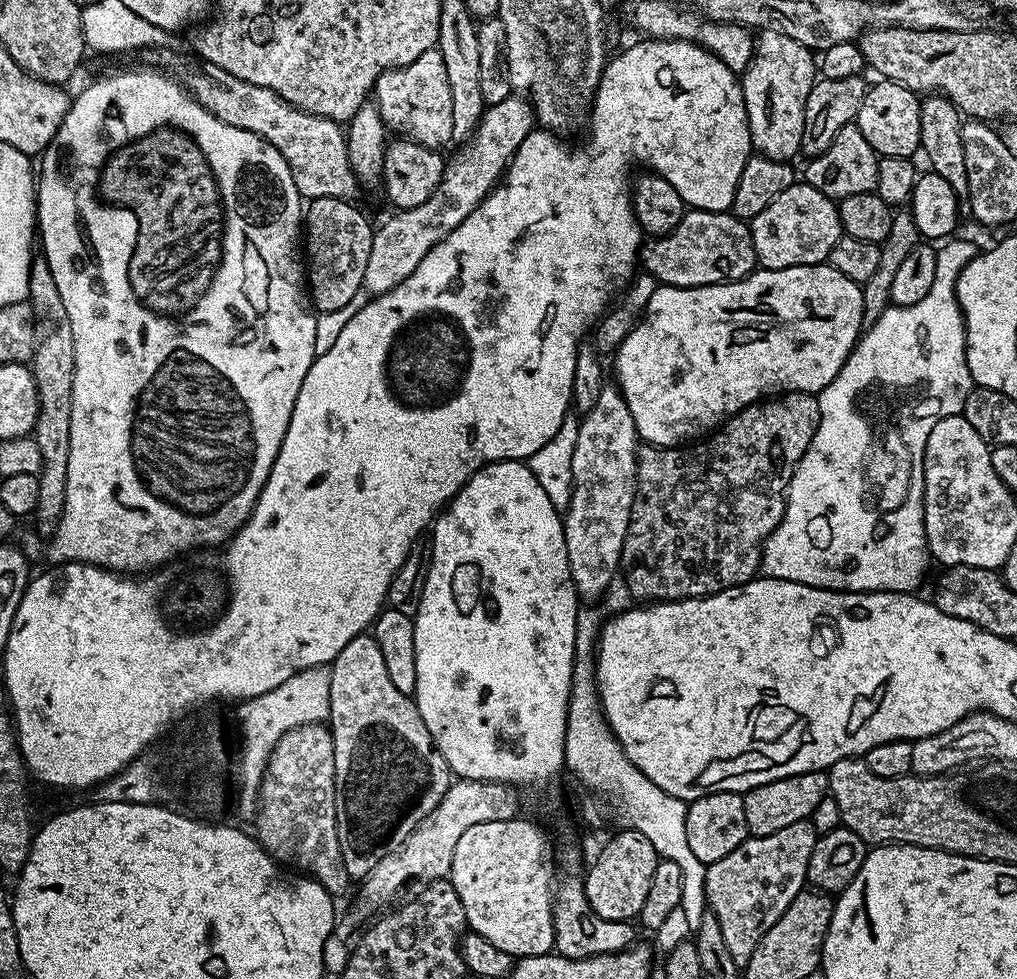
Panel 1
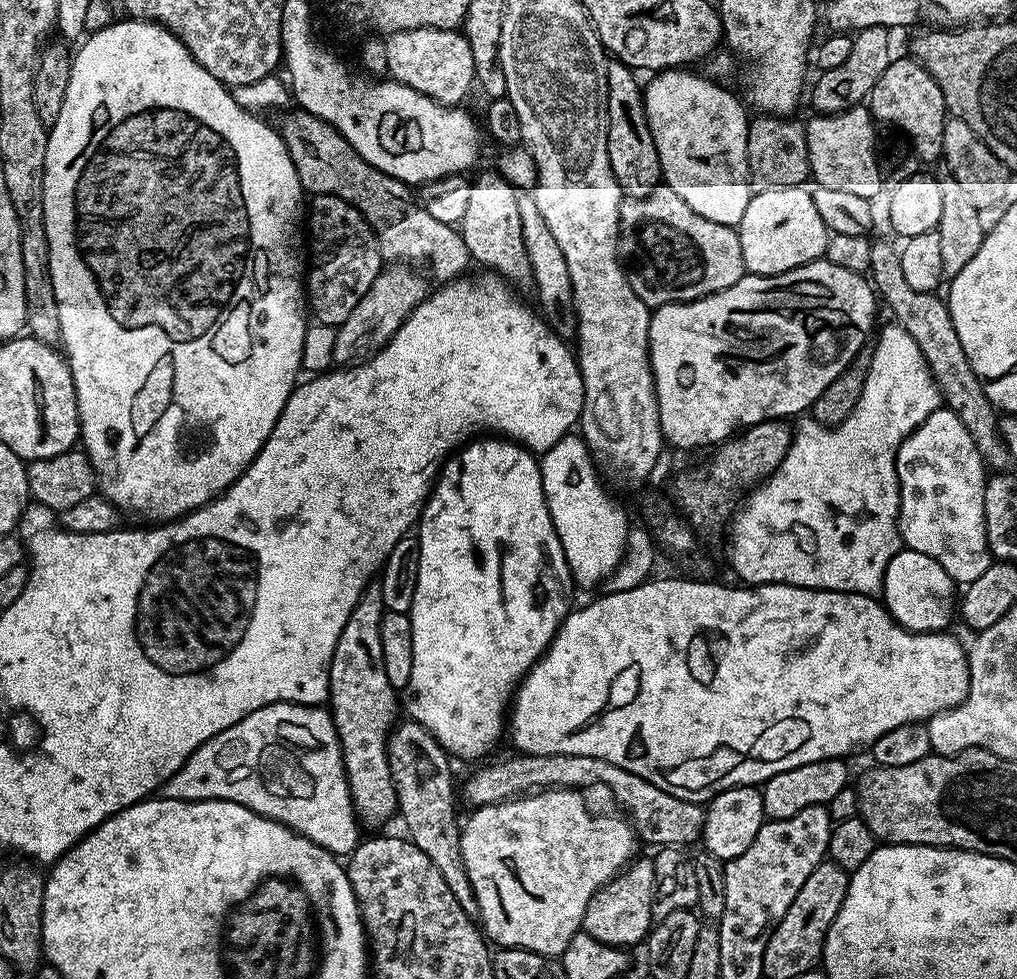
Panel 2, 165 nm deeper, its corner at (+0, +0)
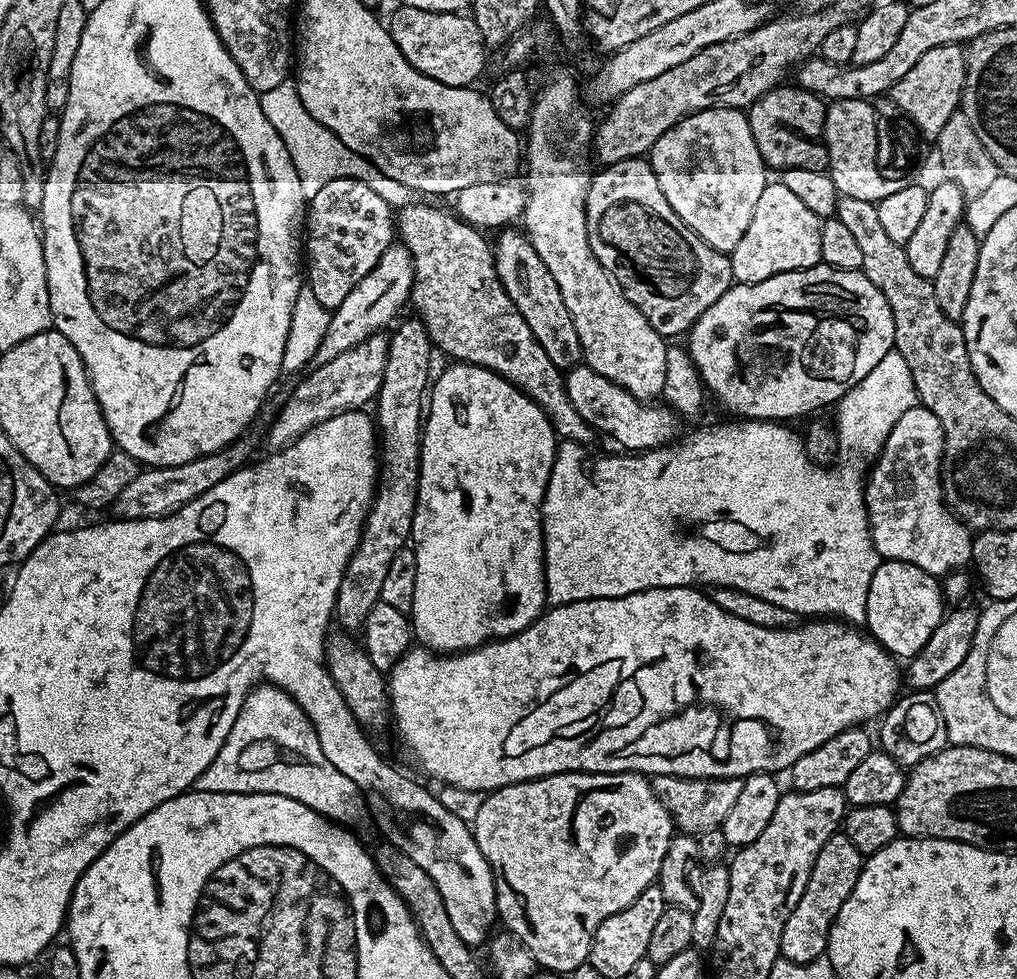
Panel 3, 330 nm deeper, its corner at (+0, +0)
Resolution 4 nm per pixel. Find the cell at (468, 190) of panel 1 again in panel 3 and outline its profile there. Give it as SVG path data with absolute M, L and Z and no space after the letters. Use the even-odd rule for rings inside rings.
M384 334L371 336L363 340L357 348L346 350L346 354L338 354L338 358L330 358L326 366L312 368L305 380L296 384L296 389L288 396L288 401L280 408L280 413L272 420L268 428L267 447L279 450L292 444L302 434L306 434L316 424L334 418L340 412L351 412L365 407L364 403L375 401L380 390L382 374L388 358L389 337Z

